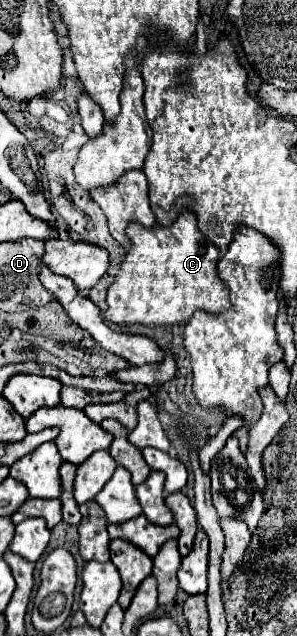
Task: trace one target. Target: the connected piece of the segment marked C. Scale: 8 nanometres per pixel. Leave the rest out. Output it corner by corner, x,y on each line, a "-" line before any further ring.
182,211
182,215
178,215
178,219
168,227
154,225
148,229
140,223
130,223
126,227
126,237
130,237
132,247
108,289
106,317
110,321
182,325
196,309
220,313
230,307
228,289
216,271
220,251
198,229
192,211

